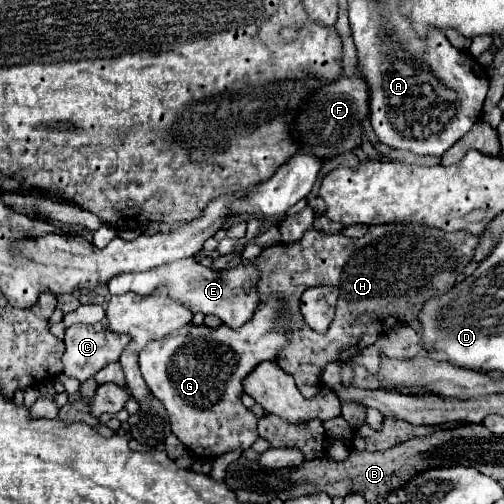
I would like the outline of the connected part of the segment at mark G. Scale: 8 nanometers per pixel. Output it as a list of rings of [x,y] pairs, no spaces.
[[[272,294],[268,302],[260,304],[254,318],[238,330],[228,326],[210,330],[206,326],[188,324],[188,332],[154,340],[140,352],[140,370],[146,386],[152,396],[164,404],[172,434],[176,434],[196,458],[212,460],[232,450],[246,450],[256,442],[258,418],[242,404],[242,380],[260,362],[278,358],[278,352],[290,342],[290,320],[282,316],[286,310],[282,296]]]

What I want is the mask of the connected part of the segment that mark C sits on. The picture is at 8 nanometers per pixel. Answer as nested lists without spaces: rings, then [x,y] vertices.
[[[104,322],[98,324],[74,324],[66,330],[64,336],[64,344],[66,344],[66,352],[62,356],[62,364],[64,364],[64,374],[68,378],[76,378],[76,380],[88,380],[92,378],[98,370],[102,370],[104,366],[108,366],[110,362],[116,362],[122,354],[122,350],[128,344],[128,336],[124,334],[112,334]]]

